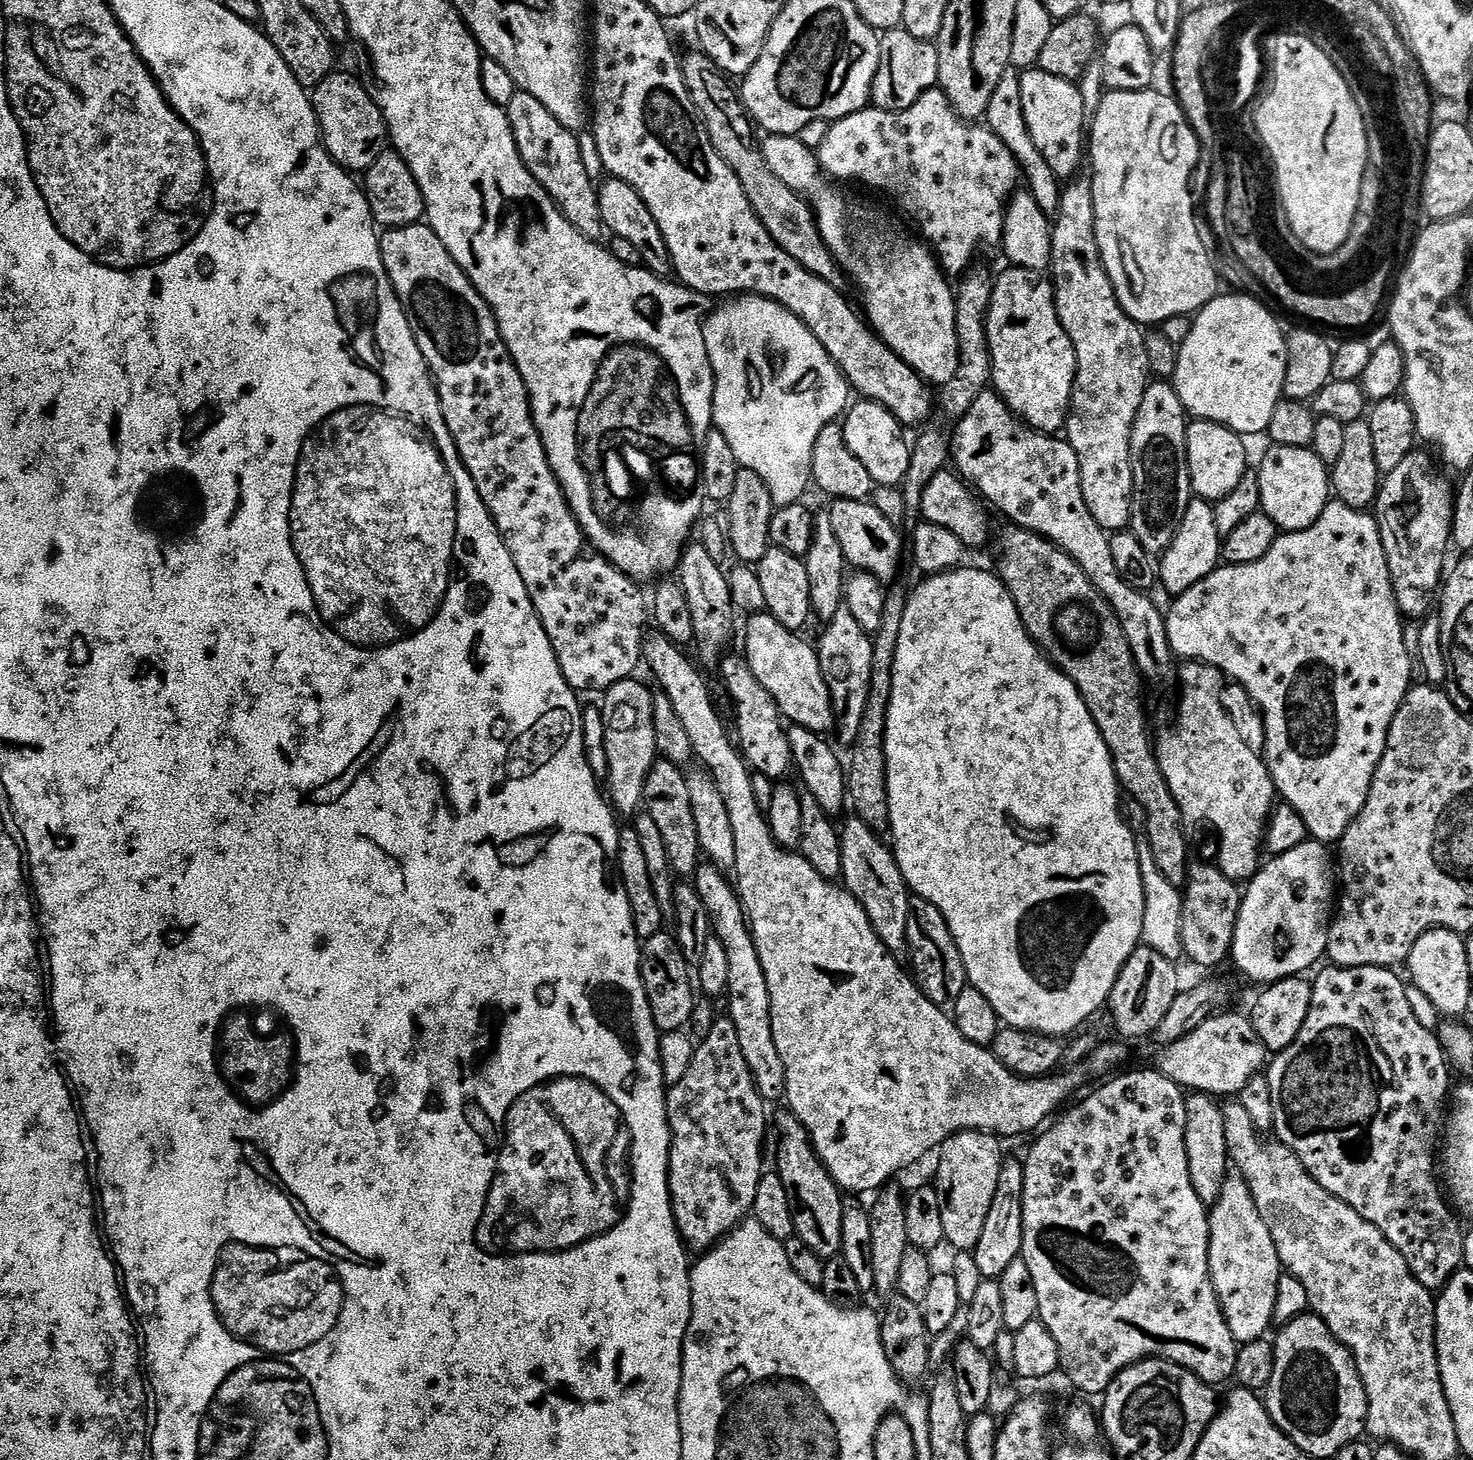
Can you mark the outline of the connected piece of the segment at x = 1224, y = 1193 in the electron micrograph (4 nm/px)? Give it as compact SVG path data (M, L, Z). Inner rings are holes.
M1229 1173L1223 1181L1219 1196L1209 1209L1208 1229L1214 1232L1208 1241L1208 1272L1227 1326L1237 1343L1259 1340L1267 1335L1276 1308L1282 1265L1270 1232L1258 1214L1252 1191L1240 1173ZM1234 1220L1239 1227L1229 1233L1230 1222ZM1216 1224L1221 1228L1216 1230Z

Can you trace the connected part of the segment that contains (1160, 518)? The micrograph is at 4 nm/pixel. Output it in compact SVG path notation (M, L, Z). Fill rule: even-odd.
M1149 383L1144 391L1142 402L1138 406L1136 420L1132 423L1130 438L1130 456L1132 457L1132 523L1130 532L1144 548L1145 553L1162 554L1170 546L1174 534L1180 525L1180 519L1186 514L1188 503L1194 499L1190 470L1188 469L1188 438L1186 435L1186 413L1171 383ZM1152 432L1168 432L1169 436L1155 436Z

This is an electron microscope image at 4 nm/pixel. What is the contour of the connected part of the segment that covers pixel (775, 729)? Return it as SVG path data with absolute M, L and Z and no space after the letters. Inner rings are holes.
M727 655L721 659L720 672L722 674L722 680L726 686L726 690L734 702L734 710L736 712L736 732L734 728L734 734L736 734L737 745L741 751L741 755L748 759L749 767L755 771L758 768L776 768L776 770L789 771L791 765L791 752L788 746L787 733L784 729L782 718L779 714L779 708L772 700L772 696L769 692L758 682L753 676L753 672L748 666L748 661L741 655L730 656Z

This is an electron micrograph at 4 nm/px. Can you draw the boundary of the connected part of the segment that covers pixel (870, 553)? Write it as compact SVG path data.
M833 499L831 504L832 512L829 511L826 517L832 523L845 561L851 567L853 564L853 569L876 577L877 581L895 581L896 571L900 568L900 536L895 526L868 500Z

